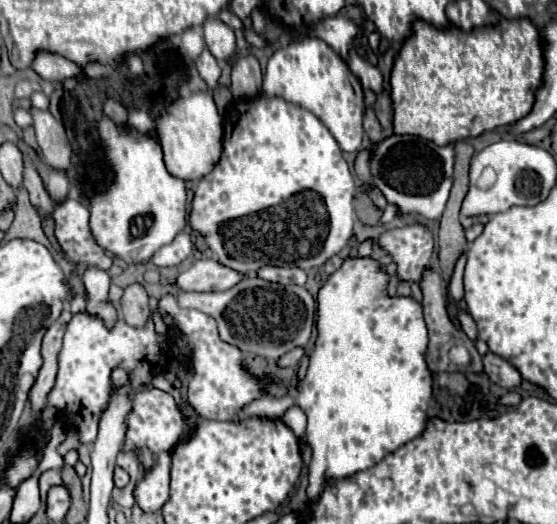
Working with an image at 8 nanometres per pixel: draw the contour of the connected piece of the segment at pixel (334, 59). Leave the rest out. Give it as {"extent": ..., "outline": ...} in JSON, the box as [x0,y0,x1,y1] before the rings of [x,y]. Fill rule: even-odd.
{"extent":[263,38,365,152],"outline":[[[305,38],[301,42],[279,48],[267,62],[263,76],[263,94],[267,98],[279,96],[287,102],[311,110],[331,130],[343,152],[359,152],[363,140],[361,122],[365,112],[363,88],[345,60],[341,56],[335,56],[335,52],[331,52],[331,46],[323,44],[323,40]]]}

